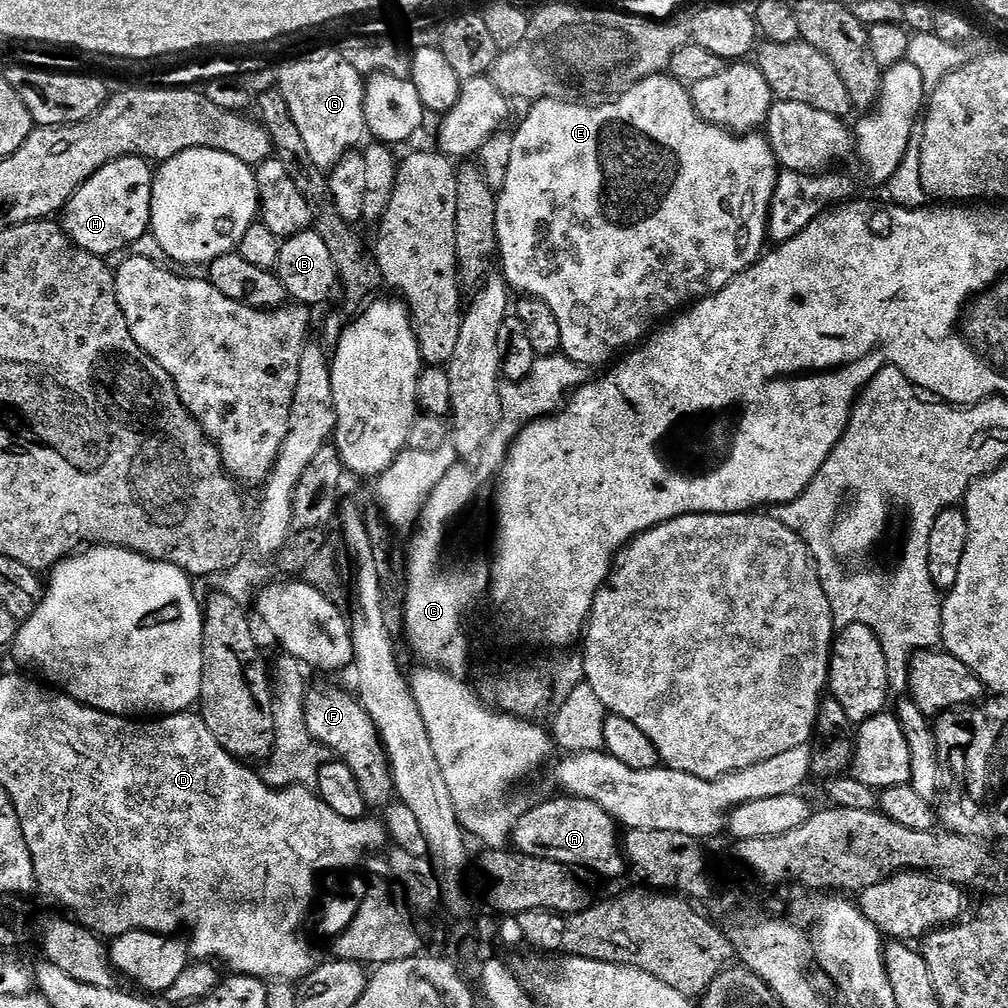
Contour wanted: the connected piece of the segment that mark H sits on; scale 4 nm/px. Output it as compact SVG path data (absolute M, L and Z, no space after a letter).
M123 156L102 166L64 207L64 233L82 250L105 258L138 243L149 235L152 226L153 179L153 165L141 156Z

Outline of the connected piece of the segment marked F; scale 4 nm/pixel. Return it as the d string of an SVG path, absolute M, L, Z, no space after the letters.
M316 684L303 697L304 717L310 734L320 743L321 748L332 752L337 761L350 766L350 774L358 778L362 798L369 809L387 809L393 803L395 782L392 780L391 764L384 749L380 734L370 714L361 706L351 691L335 688L332 684Z

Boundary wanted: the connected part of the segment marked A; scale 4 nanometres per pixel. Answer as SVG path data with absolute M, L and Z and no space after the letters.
M557 795L557 800L544 800L525 811L512 830L515 851L527 856L550 858L573 869L589 868L600 876L620 876L626 872L626 860L618 845L618 825L598 802L586 798Z

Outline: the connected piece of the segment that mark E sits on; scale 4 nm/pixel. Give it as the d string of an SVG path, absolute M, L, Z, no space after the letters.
M664 72L643 79L615 100L600 102L595 106L585 106L570 100L537 100L529 108L532 109L525 114L524 121L512 132L514 151L510 157L510 171L506 173L506 186L499 189L496 197L498 268L513 293L537 296L546 302L546 306L550 306L550 310L554 310L558 326L562 326L560 347L563 355L576 366L607 365L607 360L619 348L628 350L639 345L653 331L657 322L671 317L685 306L703 300L705 296L720 292L735 276L760 259L766 248L764 239L768 236L768 228L775 243L784 243L806 230L806 226L810 226L810 222L814 222L821 214L845 203L853 195L852 180L848 176L781 171L767 135L737 134L706 122L698 114L689 89Z

